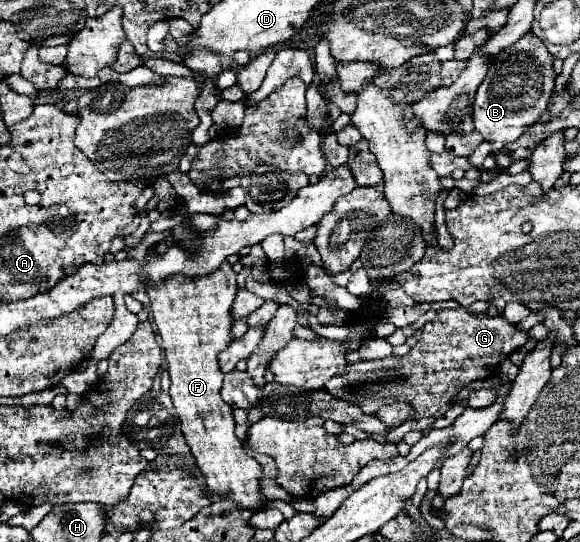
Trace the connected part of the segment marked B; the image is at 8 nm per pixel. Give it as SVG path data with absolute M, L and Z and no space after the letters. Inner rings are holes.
M533 33L523 35L517 43L497 53L483 83L477 89L473 103L473 125L491 143L491 155L495 157L507 143L519 139L531 125L535 125L553 95L555 71L553 55L543 47Z

